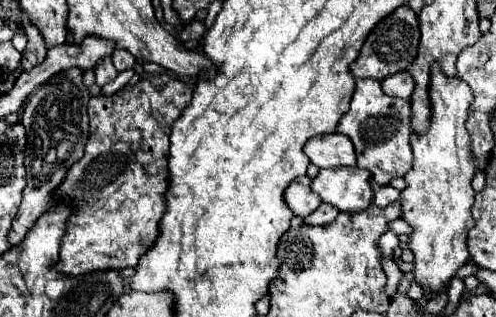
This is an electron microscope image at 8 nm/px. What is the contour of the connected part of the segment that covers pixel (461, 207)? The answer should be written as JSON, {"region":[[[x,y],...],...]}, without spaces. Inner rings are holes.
{"region":[[[435,65],[429,97],[433,111],[431,127],[423,135],[411,135],[413,171],[405,175],[407,189],[401,191],[399,203],[403,209],[403,219],[413,227],[413,233],[409,235],[409,249],[415,255],[415,267],[411,273],[421,287],[421,293],[433,299],[469,261],[467,233],[475,223],[471,217],[475,197],[471,179],[475,175],[475,165],[469,133],[465,129],[467,111],[473,101],[469,85],[461,79],[447,79]]]}

